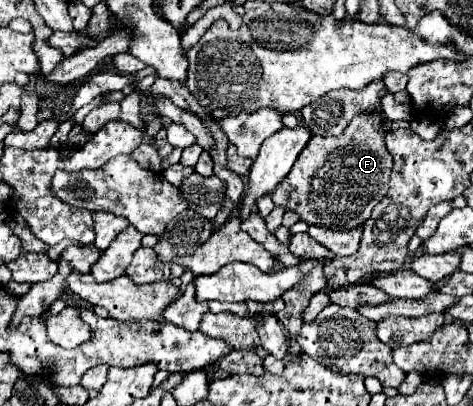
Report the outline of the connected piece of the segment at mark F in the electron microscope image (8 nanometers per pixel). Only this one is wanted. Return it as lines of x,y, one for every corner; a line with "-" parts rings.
367,112
353,118
341,136
313,136
305,152
301,152
301,160
297,160
289,176
271,192
273,202
287,206
301,220
315,226
333,230
361,226
389,190
393,160
385,148
385,132
383,114

